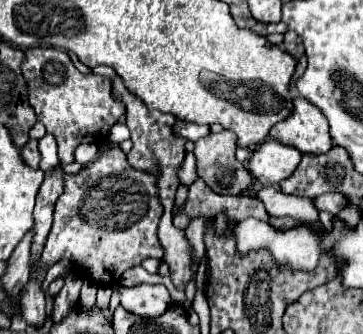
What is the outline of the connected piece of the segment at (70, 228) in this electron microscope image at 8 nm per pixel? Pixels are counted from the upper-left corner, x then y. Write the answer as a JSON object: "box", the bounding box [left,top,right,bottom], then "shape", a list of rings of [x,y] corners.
{"box":[33,146,163,286],"shape":[[[111,146],[103,150],[97,160],[83,166],[79,174],[65,176],[65,190],[55,204],[55,220],[51,232],[47,234],[41,256],[35,262],[33,274],[41,276],[43,268],[51,268],[59,260],[69,260],[73,264],[81,264],[79,272],[85,278],[91,278],[95,284],[101,284],[101,280],[105,280],[105,286],[113,286],[121,282],[121,276],[127,268],[141,264],[149,256],[153,258],[163,256],[163,248],[157,238],[159,218],[161,218],[161,208],[155,198],[155,178],[147,172],[131,170],[121,148]]]}

